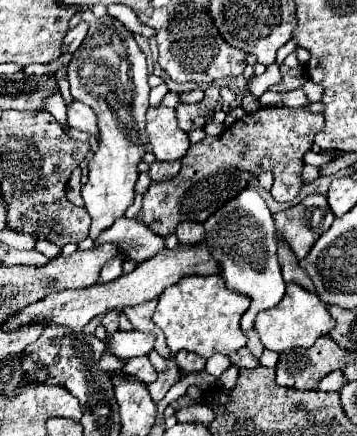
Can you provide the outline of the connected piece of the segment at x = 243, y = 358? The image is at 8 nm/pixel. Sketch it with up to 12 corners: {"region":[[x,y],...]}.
{"region":[[239,348],[229,356],[239,368],[255,368],[259,360],[247,350]]}

